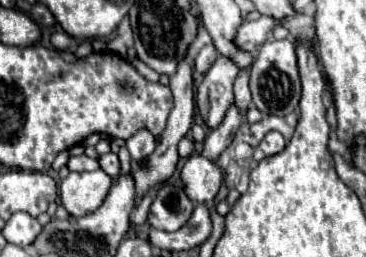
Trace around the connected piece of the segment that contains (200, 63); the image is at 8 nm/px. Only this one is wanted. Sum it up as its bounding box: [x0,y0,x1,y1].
[194,45,216,71]

